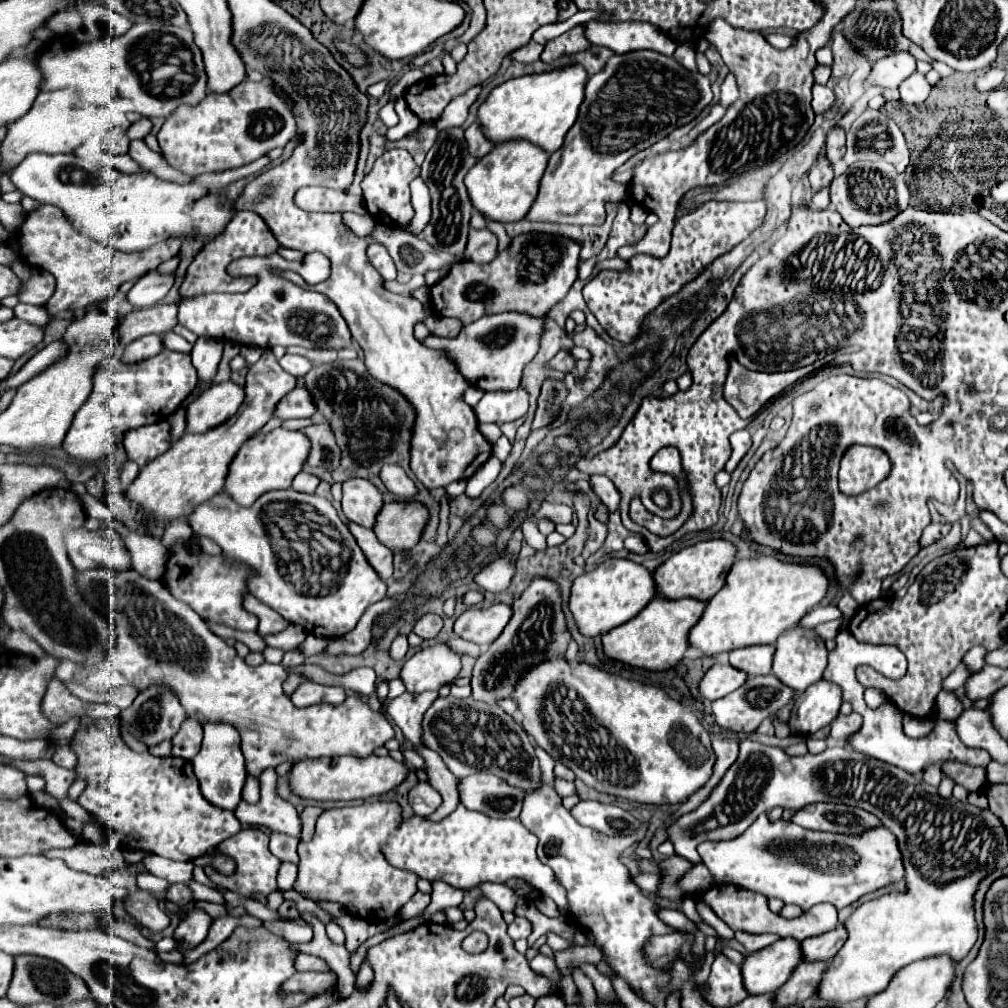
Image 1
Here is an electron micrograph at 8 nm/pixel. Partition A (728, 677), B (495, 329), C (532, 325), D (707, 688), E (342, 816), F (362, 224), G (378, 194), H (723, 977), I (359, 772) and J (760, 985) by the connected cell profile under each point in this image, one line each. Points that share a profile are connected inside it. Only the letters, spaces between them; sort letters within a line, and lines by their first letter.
A D
B C
E
F
G
H
I
J

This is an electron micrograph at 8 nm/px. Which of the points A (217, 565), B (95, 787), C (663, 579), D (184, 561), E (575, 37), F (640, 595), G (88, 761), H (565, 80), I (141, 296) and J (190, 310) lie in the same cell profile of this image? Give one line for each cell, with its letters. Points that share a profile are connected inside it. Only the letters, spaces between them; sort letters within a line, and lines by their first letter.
A D
B G
C
E
F
H
I
J

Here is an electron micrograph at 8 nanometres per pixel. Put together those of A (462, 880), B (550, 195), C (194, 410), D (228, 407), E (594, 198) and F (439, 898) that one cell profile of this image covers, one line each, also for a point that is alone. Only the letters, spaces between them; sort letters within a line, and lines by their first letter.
A
B E
C D
F

